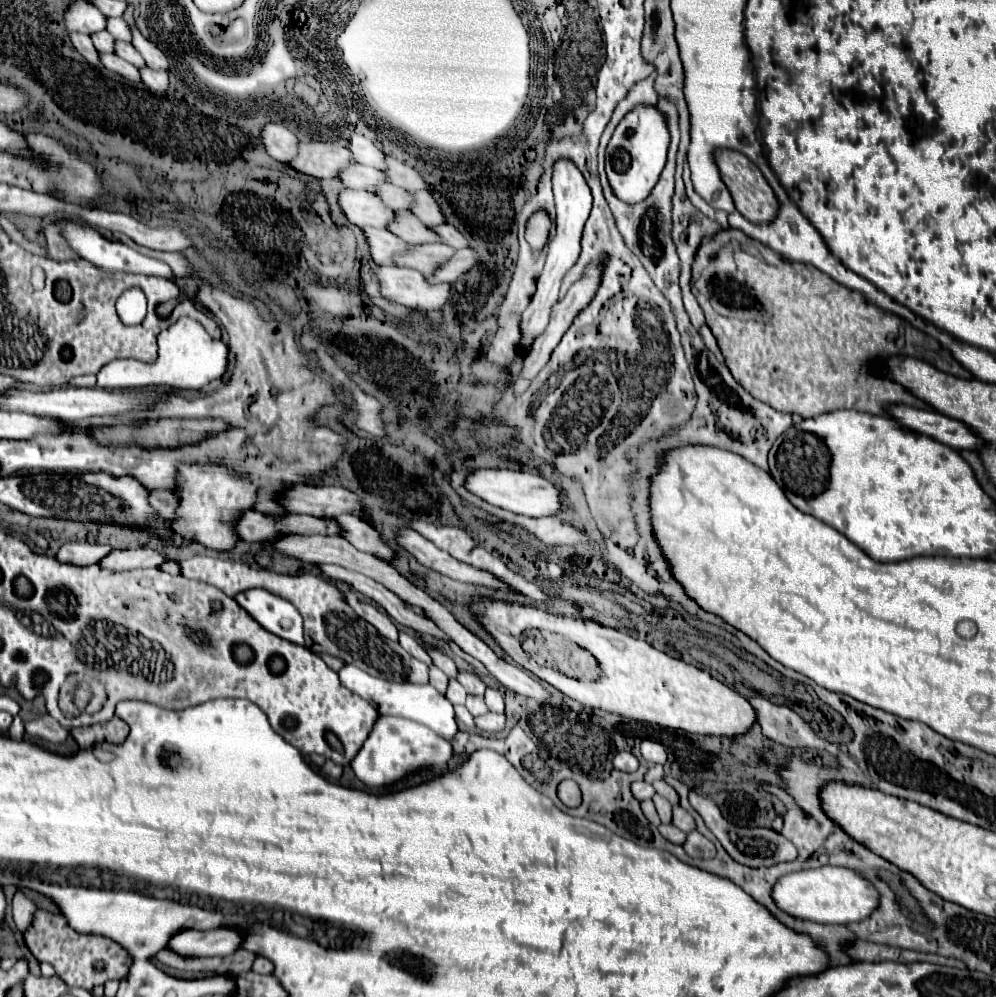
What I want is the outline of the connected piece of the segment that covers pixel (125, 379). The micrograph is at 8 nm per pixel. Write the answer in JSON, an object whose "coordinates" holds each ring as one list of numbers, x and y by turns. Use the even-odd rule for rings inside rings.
{"coordinates":[[188,317,178,319,172,327,164,329,158,335,158,359,154,363,142,363,134,359,116,359,108,365,104,365,97,374,96,386,100,389,144,389,144,387,176,387,176,389,202,389,214,379,220,379,228,365,228,347,222,343,218,345,218,339,212,339,204,327]]}

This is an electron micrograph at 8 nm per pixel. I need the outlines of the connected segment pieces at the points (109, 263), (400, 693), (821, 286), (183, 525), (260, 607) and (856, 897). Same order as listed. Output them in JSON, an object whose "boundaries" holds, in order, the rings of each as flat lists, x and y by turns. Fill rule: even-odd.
{"boundaries":[[[66,221,64,223,64,237,68,239,70,247,76,249,76,253,94,263,96,267,104,269,104,271,124,271,124,273,142,273,142,275,152,275,152,277,164,277,164,279,172,279,174,273,172,269,164,263,164,261,158,261,158,259,150,259,146,255,140,255,136,253,134,249,126,247,124,243,118,243,118,241,108,241,104,239,96,229,92,227,82,227,78,223,72,223,72,221]],[[344,665,338,671,338,675,340,675,340,681,342,681,342,685,346,689,356,691,360,697,368,699,378,709,378,713,382,713,382,715,400,715,400,717,418,721,418,723,430,727,432,731,436,731,438,735,442,735,448,741,458,731,452,703,444,695,440,695,430,683,426,683,426,685,418,685,418,683,388,683,388,681,376,679,376,677,368,675,366,671,360,671,358,667,352,667,352,665]],[[756,245,748,255,756,257,756,279,744,273,748,279,744,279,740,287,746,287,746,297,754,297,752,301,762,297,762,303,744,303,744,307,752,311,752,315,748,315,752,323,744,323,744,319,724,319,716,307,708,307,704,295,698,301,734,379,752,397,768,403,776,411,796,413,806,419,834,409,884,415,884,405,888,403,930,409,898,383,874,379,866,369,870,357,908,355,956,377,972,377,938,341,920,333,904,319,870,305,860,293,842,287,816,267,786,263,762,245],[766,289,772,289,772,297,764,293]],[[182,465,176,491,180,495,180,517,172,521,174,531,214,551,232,549,238,541,238,535,230,527,230,521,238,517,236,511,252,509,254,487,250,485,250,481,234,477,230,469,220,465]],[[266,589,242,591,236,595,236,601,252,619,256,619,270,633,296,645,304,645,302,615,290,601]],[[830,865,820,869,804,869,780,877,776,881,776,887,772,887,772,899,784,913,824,925,848,925,854,921,862,921,878,907,878,891,862,875,846,867]]]}

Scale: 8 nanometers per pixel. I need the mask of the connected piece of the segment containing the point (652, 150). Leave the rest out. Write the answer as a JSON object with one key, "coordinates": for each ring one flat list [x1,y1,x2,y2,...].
{"coordinates":[[640,105,620,121,606,147,606,175,612,193,620,201,628,205,642,203,652,193,652,187,656,185,666,163,668,143,670,135,666,129,666,121,656,107]]}

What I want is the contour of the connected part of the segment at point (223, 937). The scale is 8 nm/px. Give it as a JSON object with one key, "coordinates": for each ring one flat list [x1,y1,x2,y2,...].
{"coordinates":[[210,929,210,931,180,931,170,941,168,947,178,955,204,955,220,957,232,955,242,943,242,937,236,929]]}

